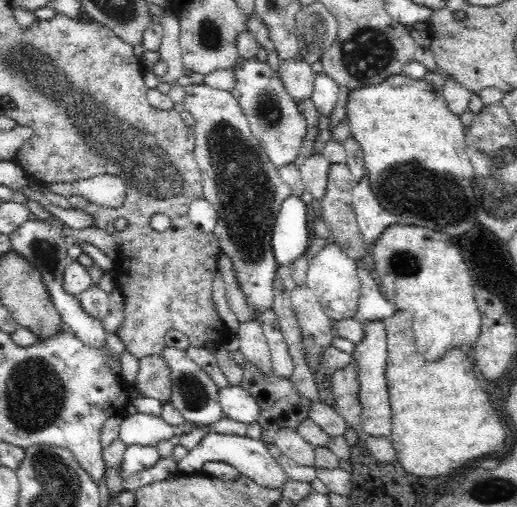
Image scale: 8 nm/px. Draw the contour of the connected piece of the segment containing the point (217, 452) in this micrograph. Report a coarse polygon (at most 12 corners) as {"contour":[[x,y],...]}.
{"contour":[[212,430],[177,463],[177,473],[198,474],[209,461],[228,463],[264,487],[287,475],[248,436]]}

